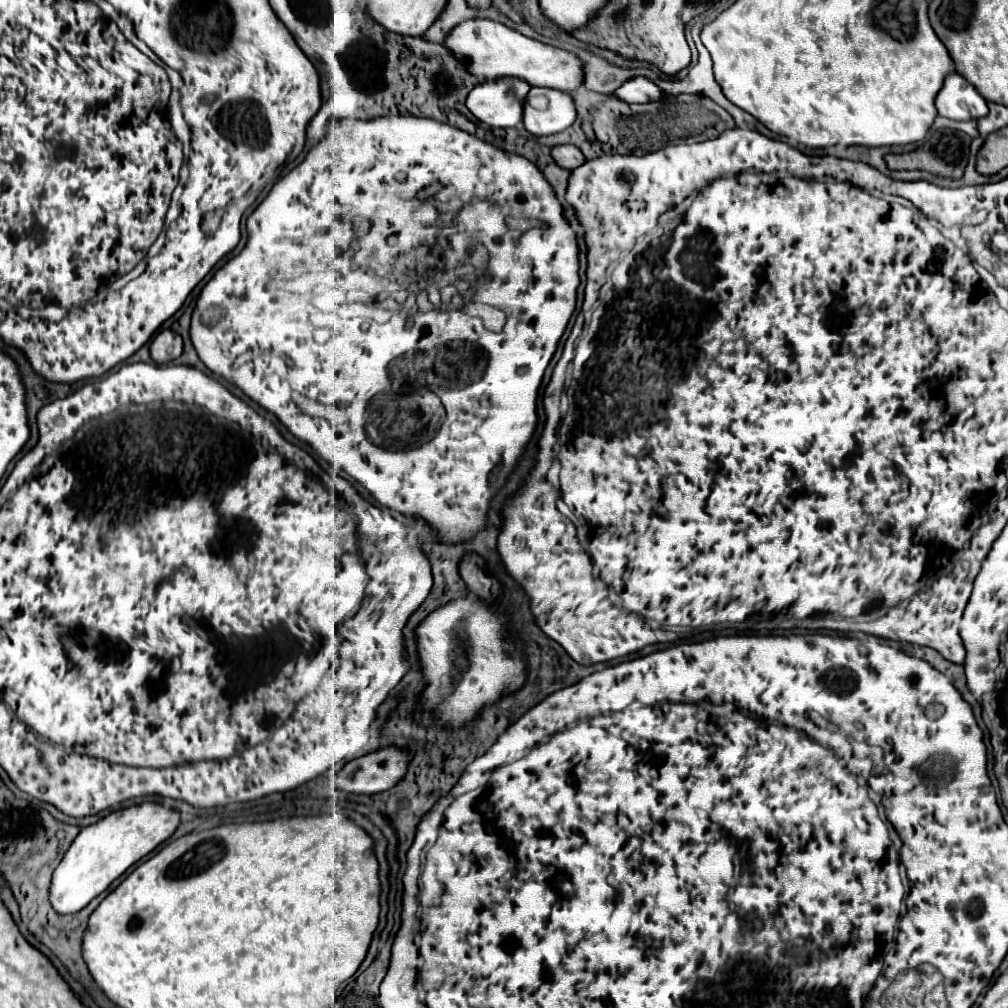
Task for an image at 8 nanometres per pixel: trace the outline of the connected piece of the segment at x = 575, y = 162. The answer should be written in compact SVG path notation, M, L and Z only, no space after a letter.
M572 144L554 146L552 148L552 156L558 162L558 166L562 166L566 170L574 170L574 168L578 168L578 166L582 166L586 162L584 154L576 146L572 146Z

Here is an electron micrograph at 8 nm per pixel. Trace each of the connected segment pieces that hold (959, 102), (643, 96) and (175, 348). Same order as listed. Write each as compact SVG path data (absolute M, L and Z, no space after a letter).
M950 74L936 96L940 116L952 120L976 120L988 114L986 100L960 74Z
M636 76L636 78L628 80L626 86L618 88L614 94L624 102L636 102L636 104L654 102L664 96L664 92L652 80L648 80L644 76Z
M162 330L150 344L150 358L156 364L168 364L182 354L182 338L172 330Z

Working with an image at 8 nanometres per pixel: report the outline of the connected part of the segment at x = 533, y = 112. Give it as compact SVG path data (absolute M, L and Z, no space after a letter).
M532 88L528 98L534 98L534 96L548 98L548 108L538 110L538 108L532 108L528 102L524 104L524 126L530 134L550 136L574 124L576 106L568 92L554 90L554 88Z

